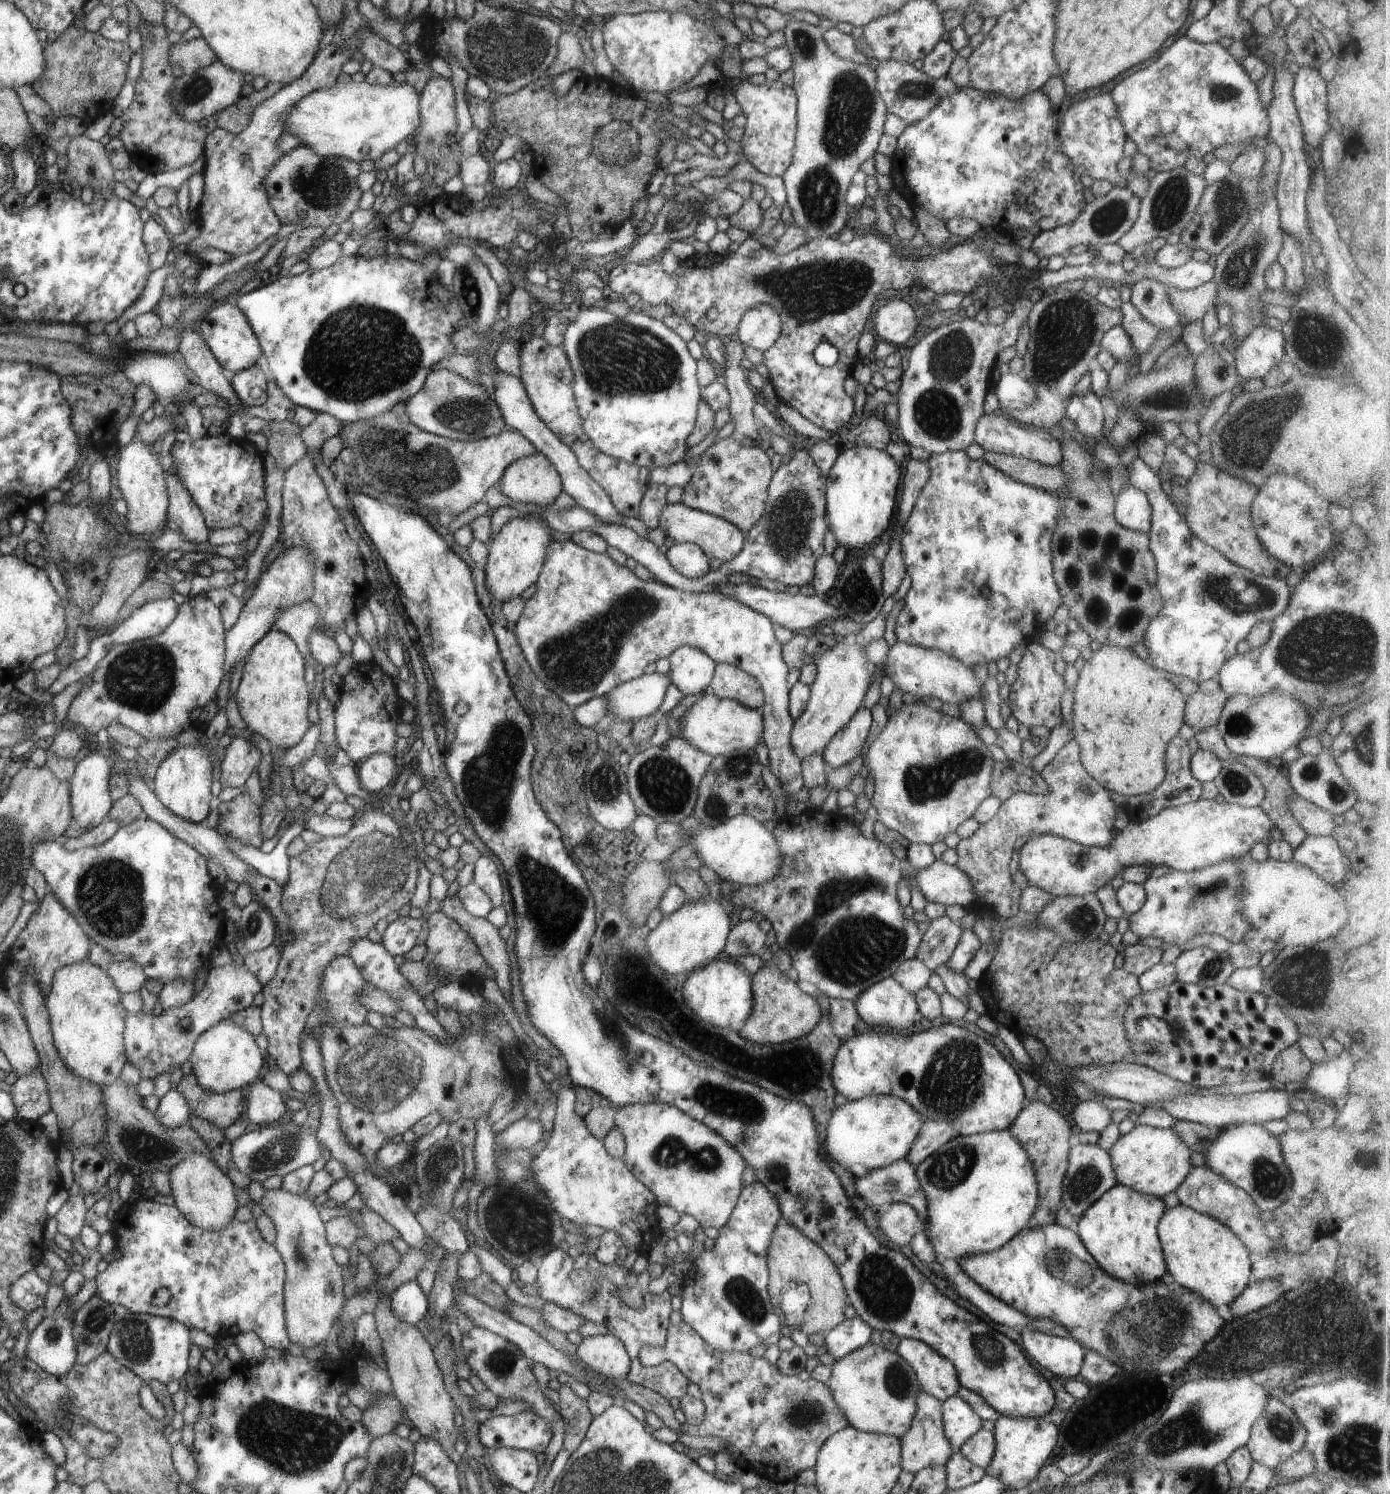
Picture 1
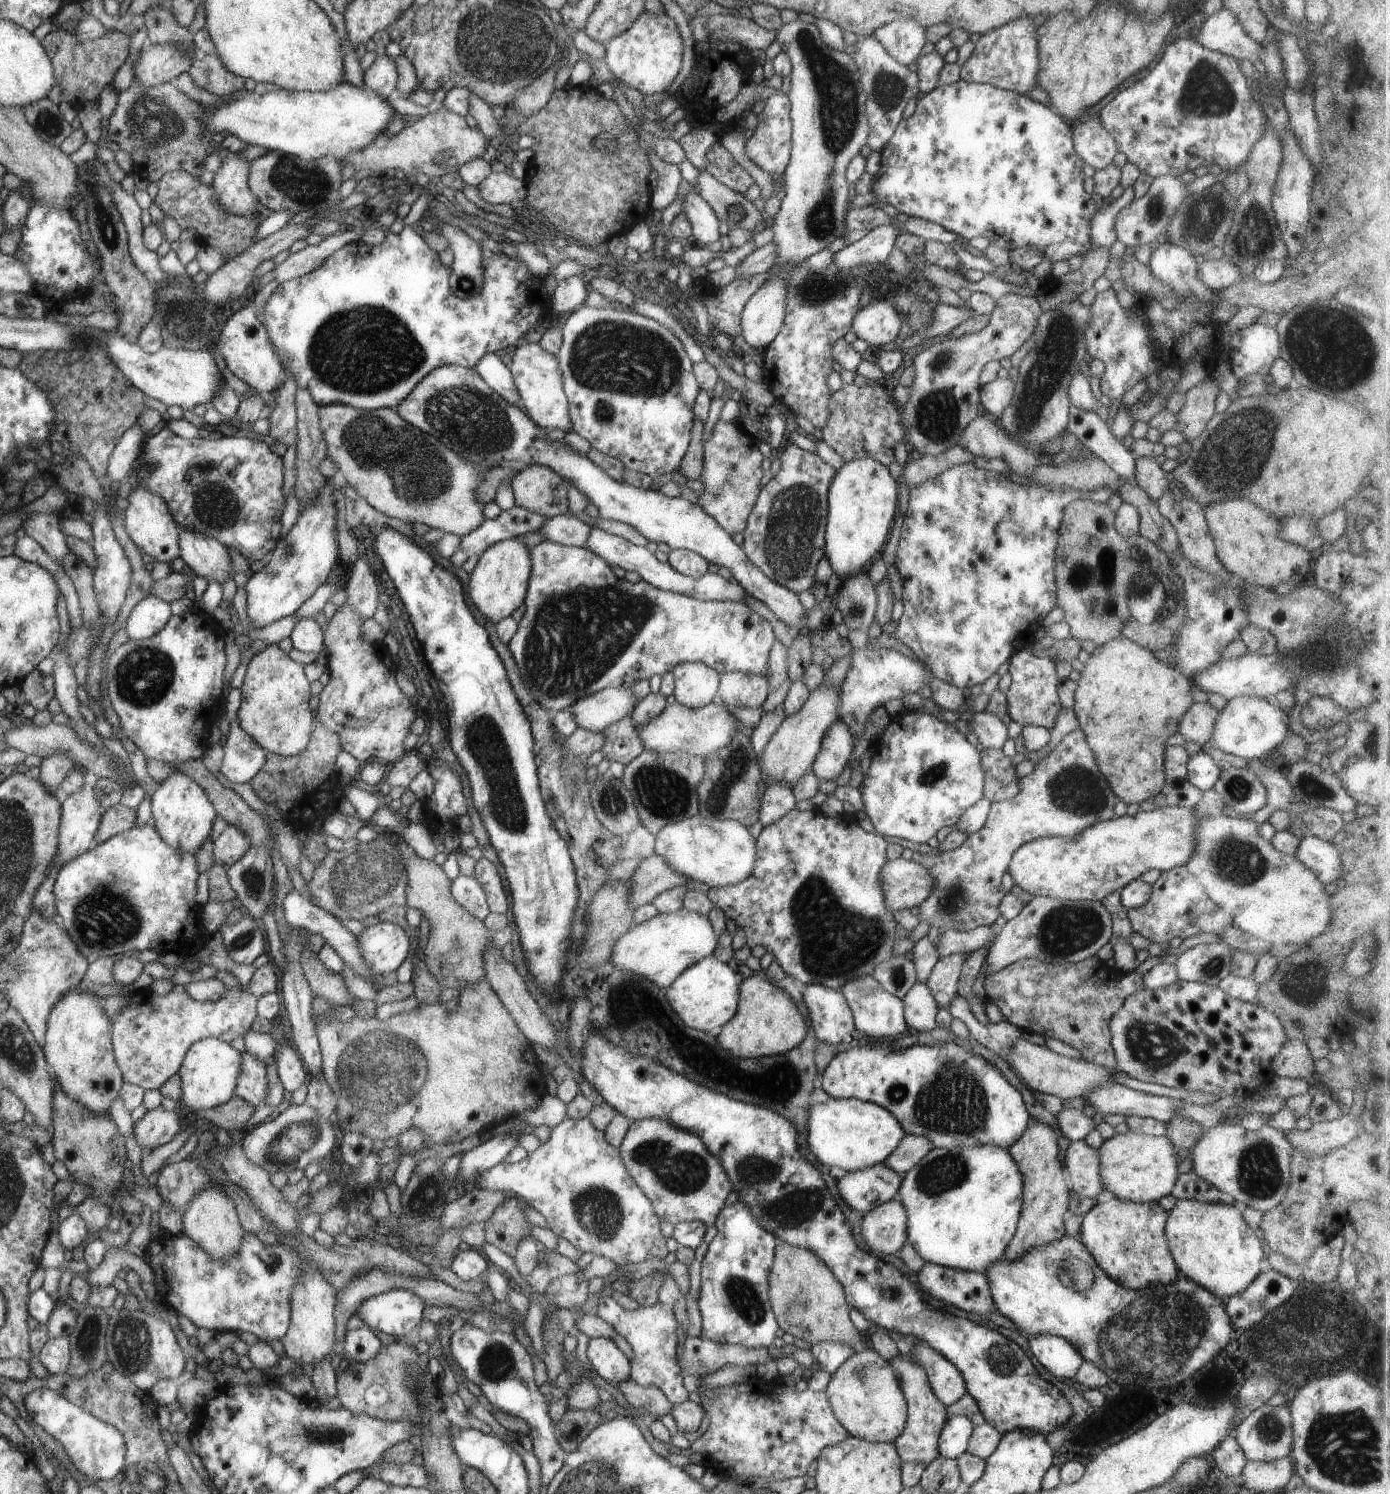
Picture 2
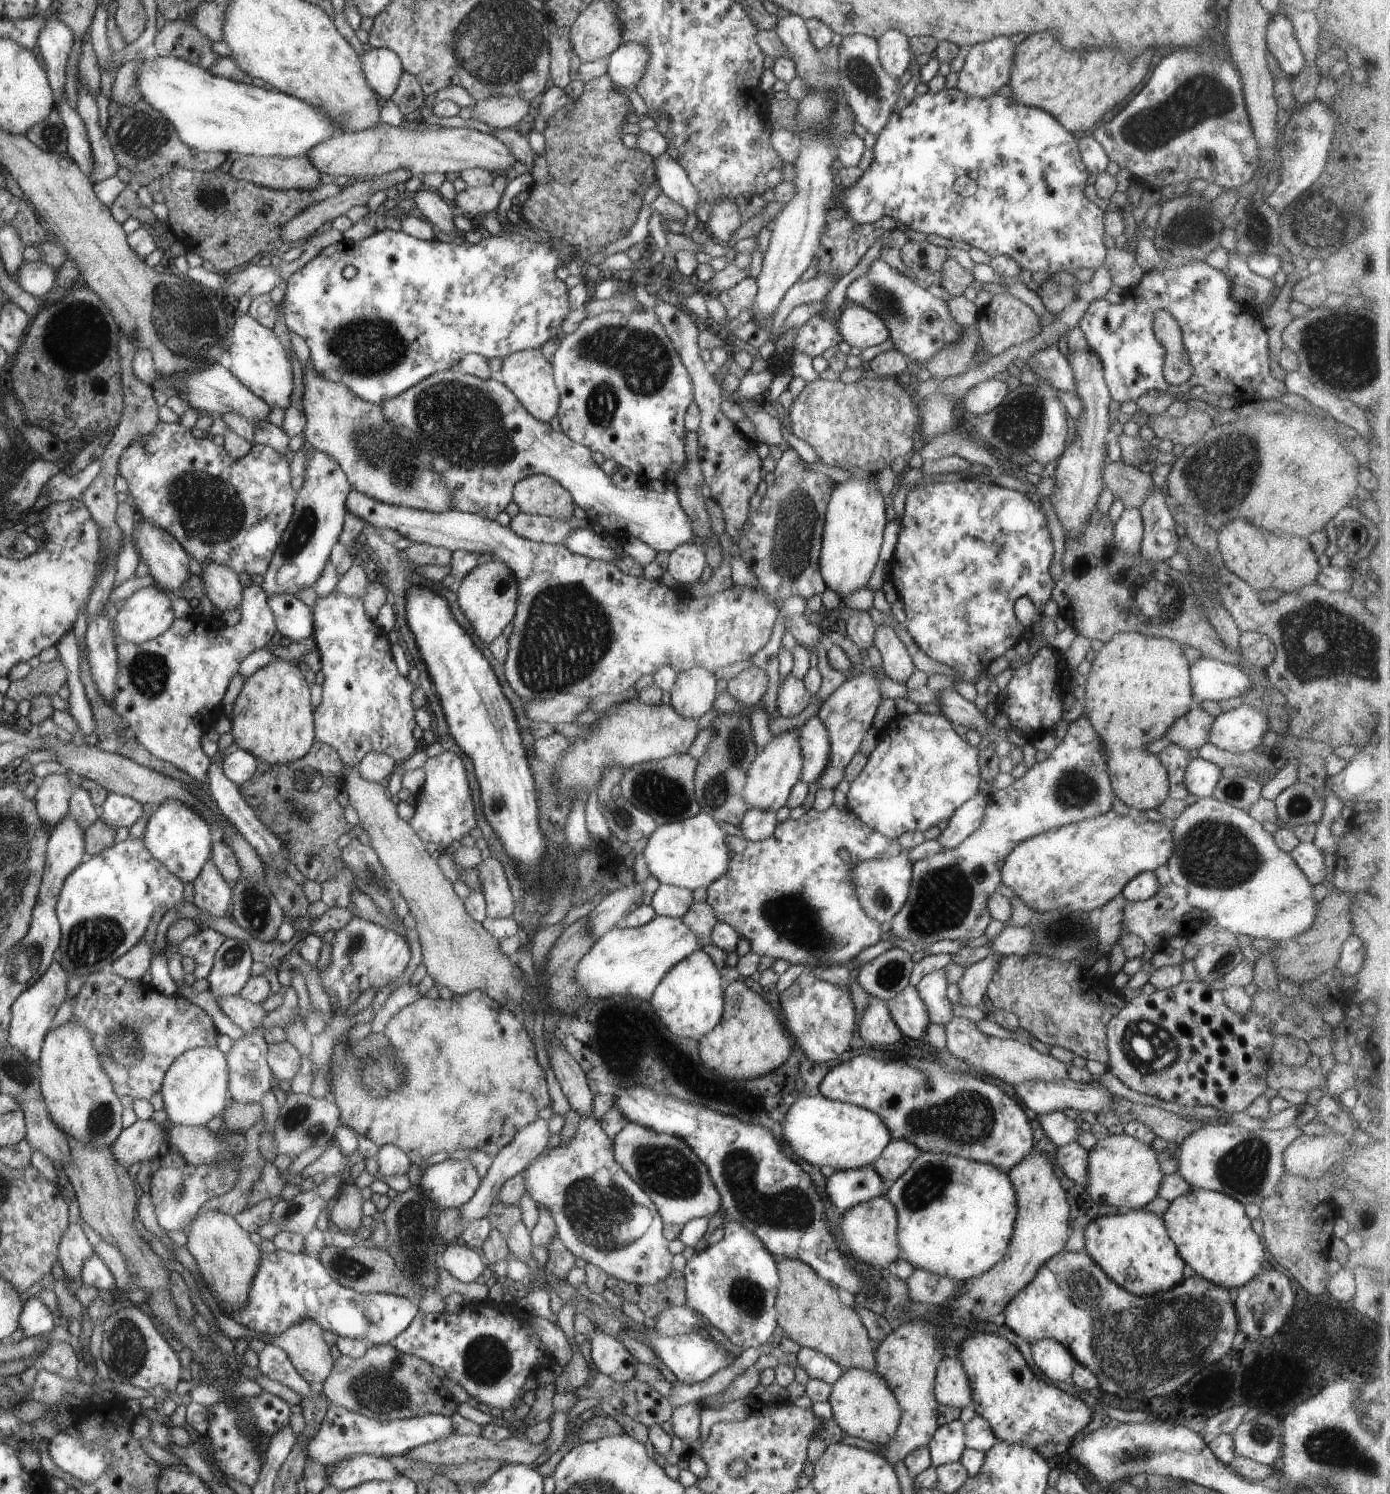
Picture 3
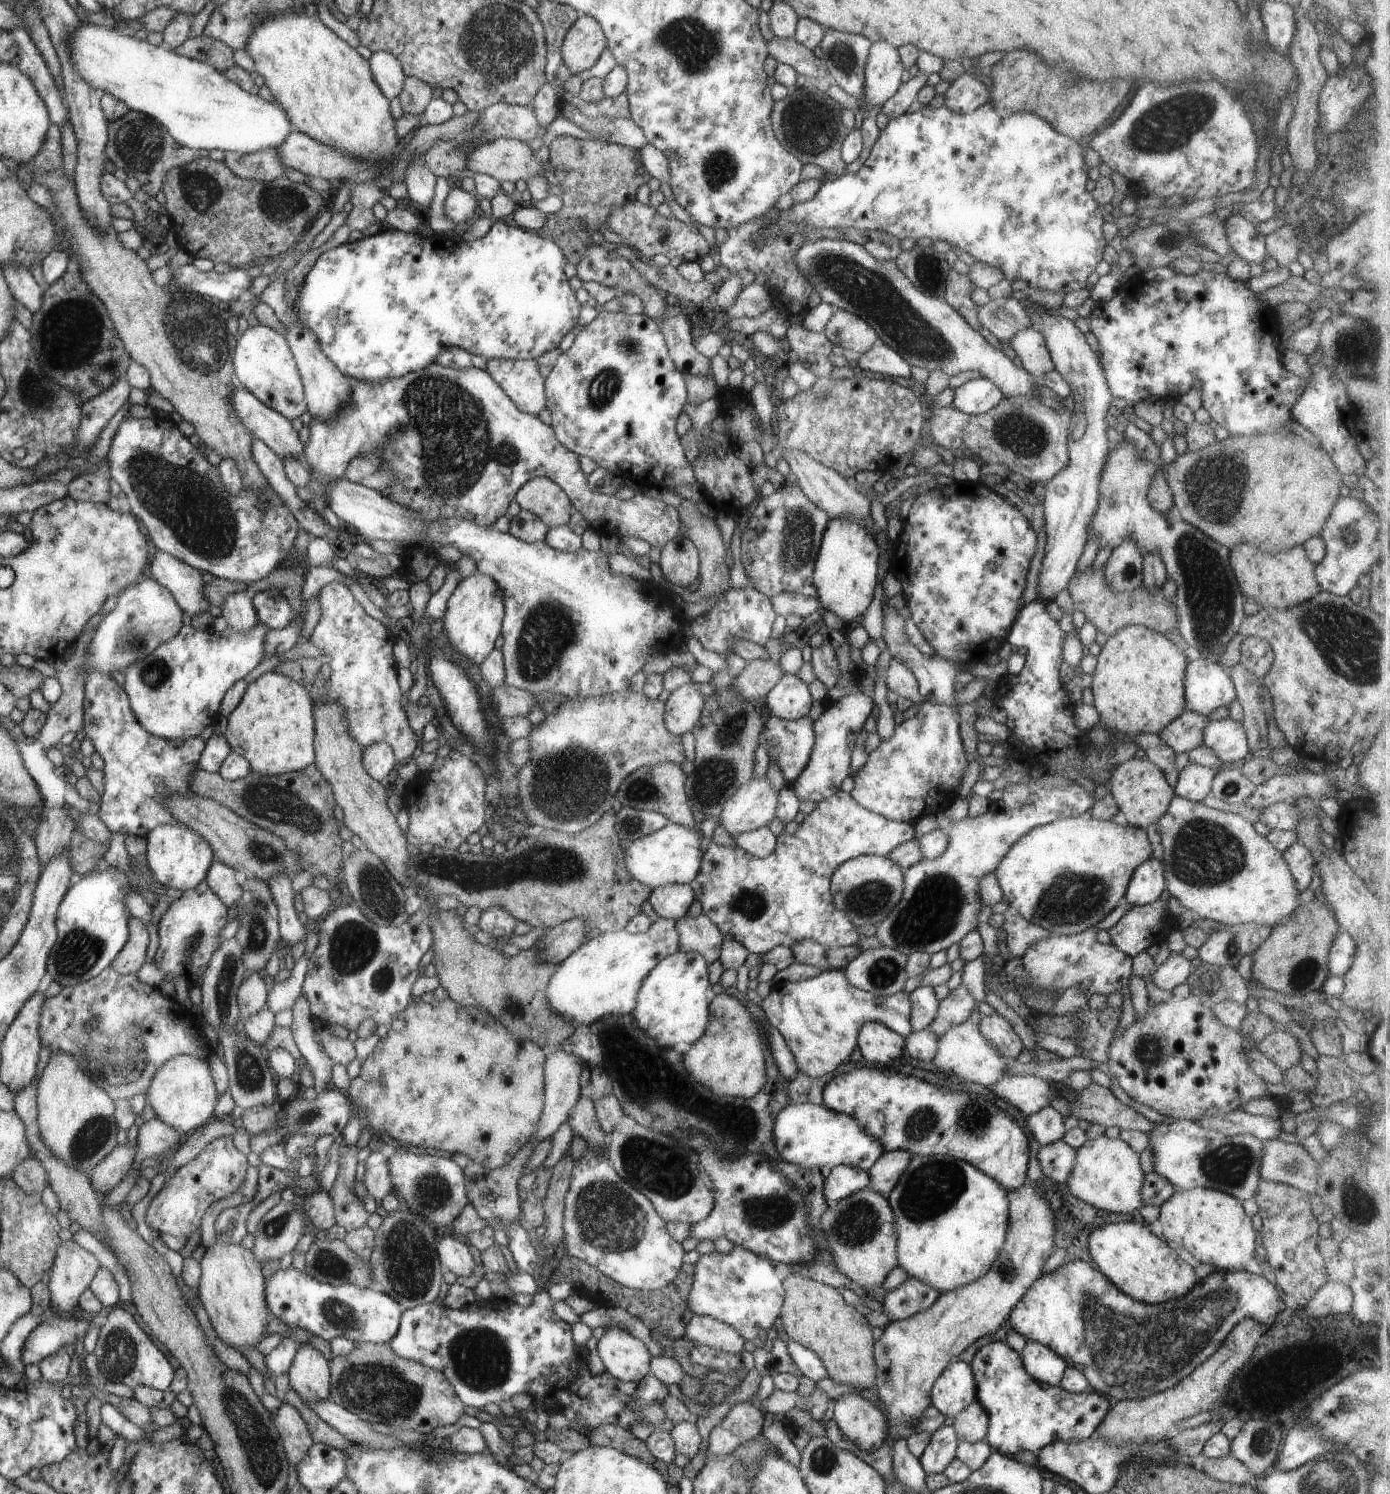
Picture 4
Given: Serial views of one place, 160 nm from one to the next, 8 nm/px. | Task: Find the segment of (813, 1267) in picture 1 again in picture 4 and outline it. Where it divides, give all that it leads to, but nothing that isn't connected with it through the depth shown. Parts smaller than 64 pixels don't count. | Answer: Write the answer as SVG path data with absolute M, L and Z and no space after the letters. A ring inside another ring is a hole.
M792 1273L784 1280L781 1319L789 1338L809 1348L827 1370L827 1378L853 1389L875 1386L877 1366L873 1355L874 1336L868 1319L847 1304L837 1288Z

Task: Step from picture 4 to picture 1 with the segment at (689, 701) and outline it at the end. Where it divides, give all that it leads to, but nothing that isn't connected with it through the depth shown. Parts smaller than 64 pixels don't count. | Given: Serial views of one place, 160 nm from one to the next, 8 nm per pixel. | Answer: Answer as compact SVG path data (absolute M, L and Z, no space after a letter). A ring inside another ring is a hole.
M682 645L669 656L669 661L671 684L677 686L678 690L688 696L710 691L717 664L707 654Z

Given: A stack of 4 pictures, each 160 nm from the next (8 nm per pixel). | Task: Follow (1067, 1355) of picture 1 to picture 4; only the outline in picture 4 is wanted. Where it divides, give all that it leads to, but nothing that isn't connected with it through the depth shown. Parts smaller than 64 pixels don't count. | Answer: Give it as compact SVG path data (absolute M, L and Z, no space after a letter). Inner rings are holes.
M1026 1340L1019 1355L1026 1372L1042 1384L1058 1385L1068 1368L1067 1362L1061 1356L1039 1342Z

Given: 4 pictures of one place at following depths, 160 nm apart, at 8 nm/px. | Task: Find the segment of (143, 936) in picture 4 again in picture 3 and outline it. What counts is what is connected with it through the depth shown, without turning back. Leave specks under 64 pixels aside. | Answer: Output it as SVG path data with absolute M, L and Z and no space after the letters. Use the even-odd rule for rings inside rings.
M142 938L128 953L124 953L110 965L110 969L130 981L142 981L152 962L152 948Z

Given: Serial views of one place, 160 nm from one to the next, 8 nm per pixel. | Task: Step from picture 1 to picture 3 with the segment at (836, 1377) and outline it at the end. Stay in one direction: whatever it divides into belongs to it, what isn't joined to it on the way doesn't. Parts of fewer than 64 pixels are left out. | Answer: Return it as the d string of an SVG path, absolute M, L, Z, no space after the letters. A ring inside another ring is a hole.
M851 1368L842 1372L842 1376L832 1385L827 1400L833 1410L833 1419L846 1435L883 1446L896 1434L901 1408L883 1378L875 1372L871 1373L861 1368Z

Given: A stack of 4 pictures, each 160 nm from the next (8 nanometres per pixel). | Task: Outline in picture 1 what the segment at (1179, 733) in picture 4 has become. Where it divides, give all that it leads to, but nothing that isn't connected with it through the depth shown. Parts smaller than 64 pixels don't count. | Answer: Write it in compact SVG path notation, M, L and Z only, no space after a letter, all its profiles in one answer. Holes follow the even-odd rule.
M1198 690L1185 700L1184 722L1196 732L1218 724L1222 709L1229 696L1224 691L1206 694Z

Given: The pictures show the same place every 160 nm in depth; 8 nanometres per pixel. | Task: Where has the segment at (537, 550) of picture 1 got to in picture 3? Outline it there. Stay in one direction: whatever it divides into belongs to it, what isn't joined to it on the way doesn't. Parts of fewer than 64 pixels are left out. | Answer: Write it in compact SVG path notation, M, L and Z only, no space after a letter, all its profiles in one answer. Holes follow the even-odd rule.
M488 560L481 566L474 567L459 584L455 591L460 610L464 613L470 626L484 648L504 632L504 628L513 621L517 612L518 582L513 571L503 562Z

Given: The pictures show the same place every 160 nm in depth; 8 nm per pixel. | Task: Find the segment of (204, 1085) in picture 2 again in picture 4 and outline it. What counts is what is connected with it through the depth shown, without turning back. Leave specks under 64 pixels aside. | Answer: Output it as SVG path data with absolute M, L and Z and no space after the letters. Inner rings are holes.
M178 1055L166 1061L154 1074L145 1096L156 1114L155 1118L165 1122L170 1128L175 1128L182 1135L200 1128L212 1116L218 1100L208 1064L190 1055Z

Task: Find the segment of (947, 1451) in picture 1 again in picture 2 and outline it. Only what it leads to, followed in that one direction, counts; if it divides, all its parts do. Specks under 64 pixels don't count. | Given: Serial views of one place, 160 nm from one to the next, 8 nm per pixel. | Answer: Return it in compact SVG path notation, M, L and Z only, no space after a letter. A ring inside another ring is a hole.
M912 1353L895 1356L890 1362L894 1372L898 1375L900 1388L907 1402L907 1417L904 1430L899 1434L893 1445L902 1462L922 1461L928 1464L940 1456L938 1439L941 1430L947 1421L947 1410L944 1403L938 1400L932 1390L927 1372L924 1367L913 1357Z

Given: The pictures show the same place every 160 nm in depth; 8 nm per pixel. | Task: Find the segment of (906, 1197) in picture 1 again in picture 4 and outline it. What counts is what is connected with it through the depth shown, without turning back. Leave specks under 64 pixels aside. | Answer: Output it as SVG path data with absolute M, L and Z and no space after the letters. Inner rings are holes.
M838 1165L837 1167L832 1168L830 1175L825 1178L823 1186L823 1193L828 1206L833 1206L833 1204L840 1202L840 1200L850 1196L852 1193L857 1193L858 1190L868 1187L868 1183L868 1172L864 1172L855 1166Z

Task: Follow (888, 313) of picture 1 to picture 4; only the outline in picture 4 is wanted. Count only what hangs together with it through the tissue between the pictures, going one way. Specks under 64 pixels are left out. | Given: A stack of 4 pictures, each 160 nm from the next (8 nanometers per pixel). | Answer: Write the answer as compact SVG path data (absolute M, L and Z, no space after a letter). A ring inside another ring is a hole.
M839 310L827 322L825 334L834 345L852 348L863 355L879 339L877 332L859 316Z

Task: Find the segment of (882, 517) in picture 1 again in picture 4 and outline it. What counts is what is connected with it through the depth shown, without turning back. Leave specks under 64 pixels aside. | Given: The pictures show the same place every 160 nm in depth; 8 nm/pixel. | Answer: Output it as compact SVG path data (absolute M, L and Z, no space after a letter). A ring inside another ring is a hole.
M837 518L829 521L824 531L812 580L822 608L843 620L847 628L855 625L859 616L864 616L874 600L876 586L881 581L879 552L876 539L859 521Z

